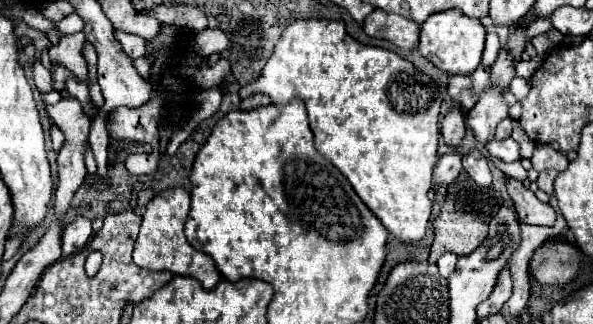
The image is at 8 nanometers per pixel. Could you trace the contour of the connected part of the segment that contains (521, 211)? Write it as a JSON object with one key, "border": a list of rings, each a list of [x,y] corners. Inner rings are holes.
{"border":[[[518,180],[508,182],[508,194],[514,202],[516,214],[520,222],[526,224],[538,224],[538,226],[550,226],[550,222],[556,222],[556,212],[550,204],[542,204],[530,188],[526,188]]]}

